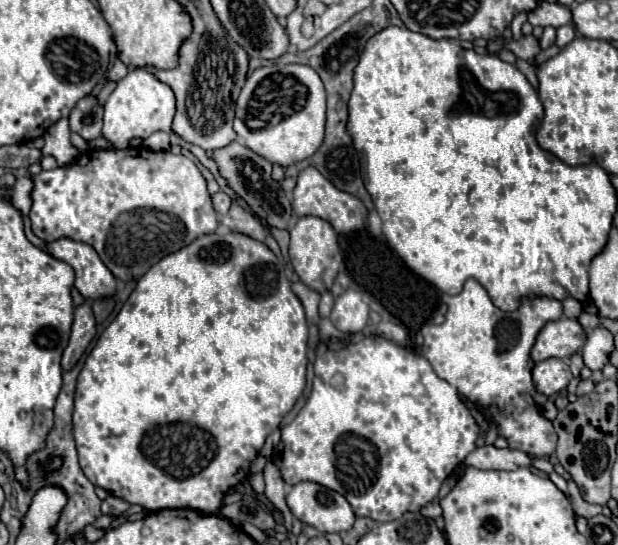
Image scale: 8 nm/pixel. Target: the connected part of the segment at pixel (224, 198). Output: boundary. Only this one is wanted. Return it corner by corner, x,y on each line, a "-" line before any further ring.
218,191
218,193
212,195
212,205
214,205
214,209
216,209
218,215
226,215
228,209
230,209
230,205
232,205
232,199
226,193

